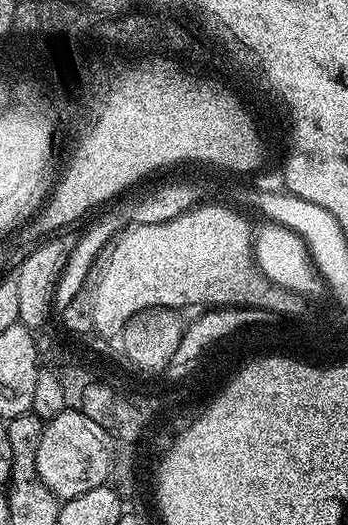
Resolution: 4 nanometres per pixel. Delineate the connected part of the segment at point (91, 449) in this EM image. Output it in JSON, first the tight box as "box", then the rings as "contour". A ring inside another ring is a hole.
{"box":[33,407,109,502],"contour":[[[68,407],[42,424],[39,443],[33,450],[33,462],[41,482],[62,502],[75,499],[83,495],[83,491],[91,491],[109,481],[105,472],[104,448],[95,436],[91,419],[87,414]]]}

